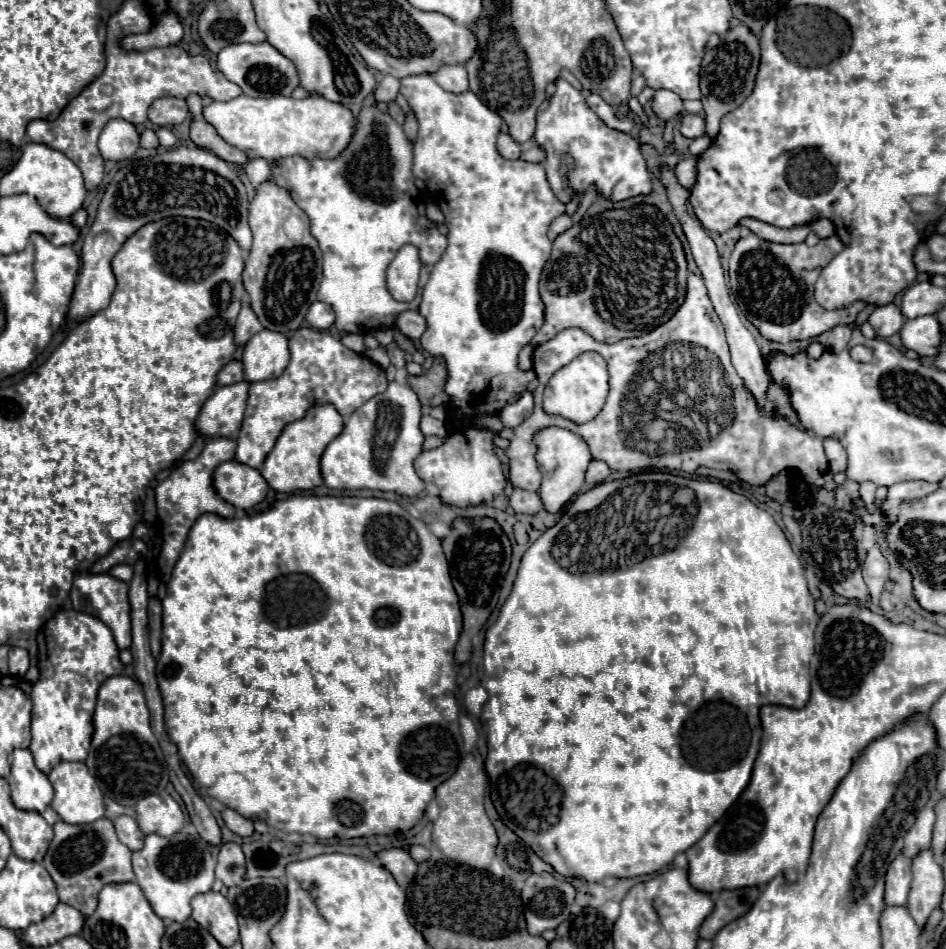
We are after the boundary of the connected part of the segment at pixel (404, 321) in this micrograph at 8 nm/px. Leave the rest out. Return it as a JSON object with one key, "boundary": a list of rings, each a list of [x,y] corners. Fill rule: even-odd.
{"boundary":[[[404,311],[396,319],[396,327],[410,339],[420,339],[426,331],[426,319],[418,311]]]}

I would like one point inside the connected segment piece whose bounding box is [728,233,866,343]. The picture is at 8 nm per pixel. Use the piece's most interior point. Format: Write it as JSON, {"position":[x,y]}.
{"position":[764,279]}

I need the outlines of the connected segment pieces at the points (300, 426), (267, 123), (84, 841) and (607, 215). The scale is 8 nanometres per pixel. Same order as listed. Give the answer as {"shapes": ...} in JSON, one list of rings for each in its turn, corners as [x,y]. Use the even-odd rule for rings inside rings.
{"shapes":[[[[330,403],[310,407],[308,415],[304,415],[304,419],[292,421],[292,423],[288,423],[288,427],[284,427],[284,431],[280,433],[280,439],[276,441],[276,447],[270,451],[260,473],[264,475],[268,485],[280,493],[310,491],[310,489],[322,485],[320,457],[322,457],[326,445],[340,435],[342,427],[344,427],[344,417]]],[[[238,95],[230,101],[212,101],[202,109],[202,117],[216,133],[232,147],[244,151],[250,159],[280,159],[302,155],[308,159],[338,157],[354,135],[356,117],[340,103],[326,101],[324,97],[294,99],[276,95],[272,99]]],[[[102,817],[86,825],[70,825],[58,821],[54,825],[54,839],[44,855],[42,865],[54,879],[60,901],[76,907],[88,917],[98,907],[98,893],[104,885],[134,881],[130,857],[132,851],[120,843],[112,821]]],[[[636,205],[628,209],[608,209],[600,217],[582,219],[568,231],[554,239],[552,255],[544,265],[540,277],[540,295],[546,305],[546,321],[532,339],[532,347],[546,343],[556,333],[568,327],[578,327],[602,343],[616,343],[628,337],[640,337],[658,325],[666,323],[686,297],[688,261],[682,241],[674,233],[672,223],[656,205]],[[586,227],[586,245],[580,241],[580,233]]]]}

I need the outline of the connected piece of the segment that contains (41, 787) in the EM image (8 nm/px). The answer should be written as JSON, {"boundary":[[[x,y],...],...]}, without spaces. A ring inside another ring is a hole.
{"boundary":[[[16,749],[12,755],[12,773],[8,777],[12,801],[18,809],[42,813],[54,795],[48,777],[34,765],[28,749]]]}

